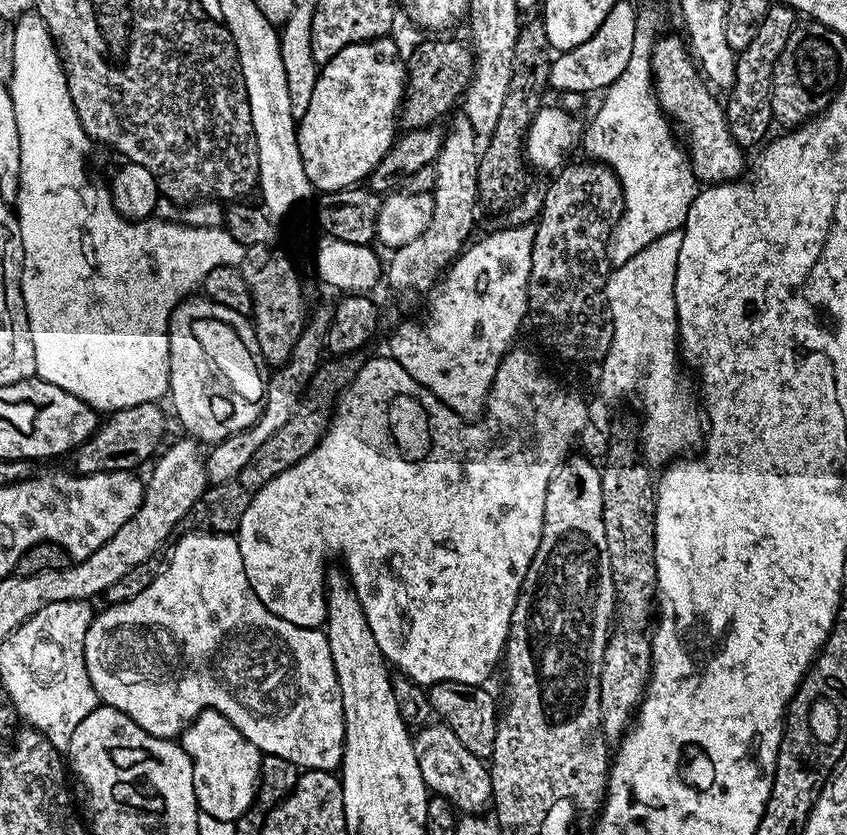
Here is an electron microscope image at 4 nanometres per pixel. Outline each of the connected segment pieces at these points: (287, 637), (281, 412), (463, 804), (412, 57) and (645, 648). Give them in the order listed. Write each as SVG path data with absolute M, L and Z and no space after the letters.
M198 531L181 535L179 539L176 545L175 543L171 545L173 548L168 556L168 565L160 573L157 571L153 575L150 583L142 590L142 594L121 604L108 604L105 612L97 611L93 615L92 625L88 628L84 643L84 661L88 677L96 691L97 701L109 708L122 710L127 716L134 718L134 722L138 722L142 730L163 740L179 737L185 726L198 713L213 708L221 712L264 756L286 758L300 770L317 768L323 772L332 772L339 769L340 759L344 757L344 711L342 694L338 690L338 674L334 670L334 658L330 658L327 635L320 628L294 626L294 622L286 622L270 614L270 610L262 606L262 602L256 597L246 578L246 566L242 566L242 550L235 535Z
M322 304L316 312L309 317L303 331L300 332L298 342L295 343L291 351L291 356L266 380L266 395L264 397L264 408L260 412L260 417L246 430L233 432L225 440L220 440L217 444L211 445L204 456L204 473L207 476L209 485L230 482L237 474L253 460L261 455L260 447L269 439L275 437L282 426L292 417L294 409L299 405L311 378L322 363L324 347L328 333L329 322L332 321L333 305Z
M439 722L425 723L415 733L412 745L414 758L418 758L418 770L422 770L429 793L445 796L453 808L464 814L480 814L485 811L484 807L487 809L491 805L492 773L489 765L470 754L470 750L458 742L458 734L454 734L454 730Z
M424 40L406 56L406 83L404 99L398 109L401 129L429 128L447 114L463 97L472 80L474 53L467 43L460 40Z
M613 631L603 648L602 662L599 668L598 710L600 728L605 739L619 741L627 731L633 719L637 704L640 702L647 679L651 673L651 643L647 637L640 638L639 633Z

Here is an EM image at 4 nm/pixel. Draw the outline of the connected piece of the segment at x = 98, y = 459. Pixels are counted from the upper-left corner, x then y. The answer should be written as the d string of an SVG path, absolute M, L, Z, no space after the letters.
M159 403L139 404L111 413L105 419L108 421L105 424L103 421L93 436L71 453L70 461L72 460L73 464L71 467L81 476L89 476L107 472L132 472L139 464L147 465L165 443L164 412L160 407Z

